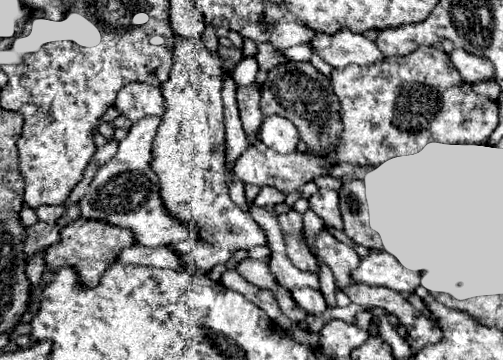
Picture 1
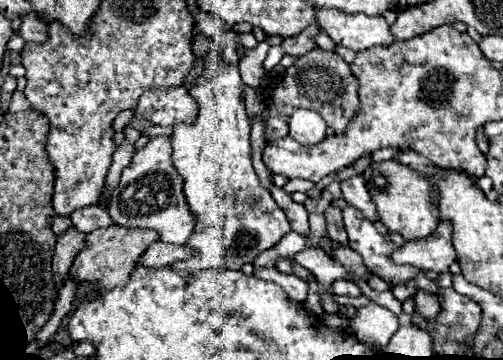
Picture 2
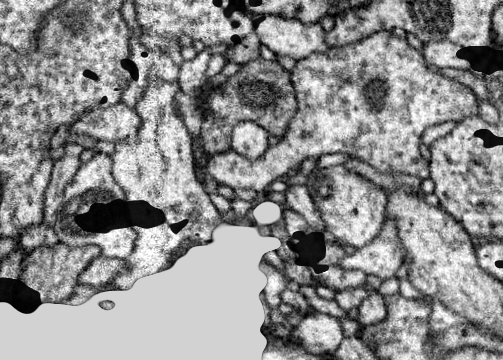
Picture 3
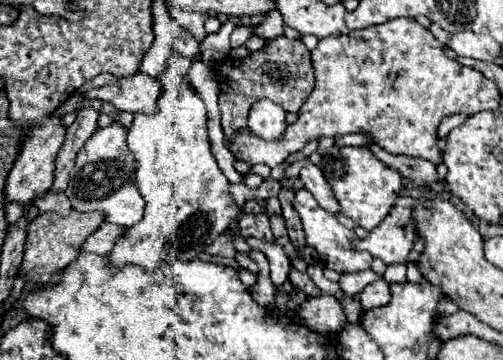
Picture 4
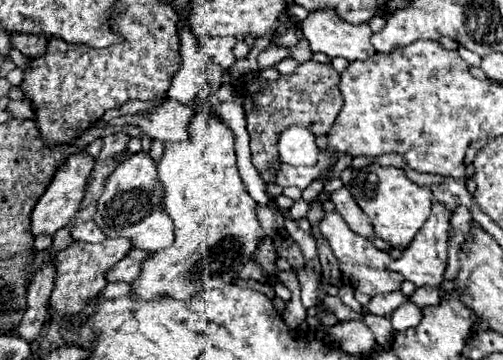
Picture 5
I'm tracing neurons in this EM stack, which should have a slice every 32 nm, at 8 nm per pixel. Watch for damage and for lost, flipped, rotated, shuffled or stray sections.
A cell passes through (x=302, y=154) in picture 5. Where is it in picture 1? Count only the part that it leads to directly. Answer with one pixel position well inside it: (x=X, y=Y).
(x=279, y=134)

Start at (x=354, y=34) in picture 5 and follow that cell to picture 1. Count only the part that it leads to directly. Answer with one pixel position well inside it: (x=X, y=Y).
(x=344, y=49)

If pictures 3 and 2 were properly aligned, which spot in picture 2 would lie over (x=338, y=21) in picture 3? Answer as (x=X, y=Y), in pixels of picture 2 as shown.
(x=400, y=14)

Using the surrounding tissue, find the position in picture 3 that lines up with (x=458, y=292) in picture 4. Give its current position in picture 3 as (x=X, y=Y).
(x=452, y=303)

